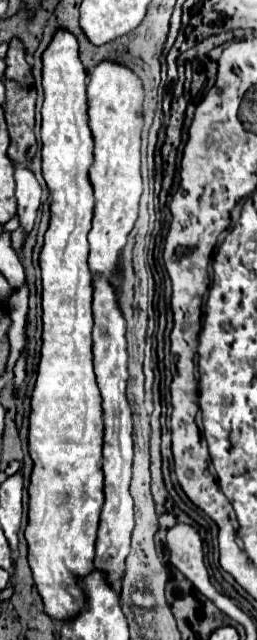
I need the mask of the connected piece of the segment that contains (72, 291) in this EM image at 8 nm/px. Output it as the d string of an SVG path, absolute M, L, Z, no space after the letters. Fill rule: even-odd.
M59 30L43 52L43 91L41 108L41 170L51 196L51 220L45 232L45 244L39 254L41 284L43 284L43 344L37 366L37 382L31 392L31 414L29 414L29 456L33 460L31 484L29 484L29 524L25 538L29 544L29 566L33 572L35 586L43 600L43 608L51 620L69 620L79 614L85 604L85 592L79 580L91 574L95 556L95 536L99 526L99 514L103 506L103 470L101 470L101 448L103 448L103 418L101 418L101 394L93 372L91 354L91 328L93 328L93 282L87 266L89 244L87 234L93 218L93 188L89 182L89 168L93 162L93 136L87 126L87 80L79 60L77 40L67 30ZM63 494L67 496L65 506L55 506L53 500Z

